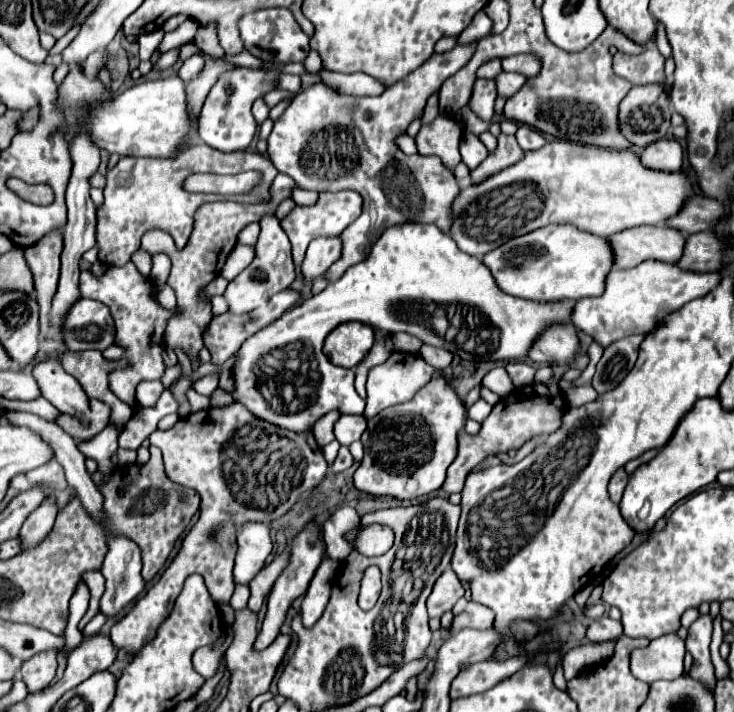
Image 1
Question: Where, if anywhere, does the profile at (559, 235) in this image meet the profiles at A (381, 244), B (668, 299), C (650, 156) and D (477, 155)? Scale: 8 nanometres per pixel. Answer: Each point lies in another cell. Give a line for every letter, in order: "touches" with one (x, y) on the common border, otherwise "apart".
A: touches (516, 296)
B: touches (598, 294)
C: apart
D: apart

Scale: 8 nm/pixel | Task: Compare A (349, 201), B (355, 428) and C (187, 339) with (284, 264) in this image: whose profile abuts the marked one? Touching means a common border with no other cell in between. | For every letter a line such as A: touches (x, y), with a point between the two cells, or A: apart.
A: touches (289, 242)
B: apart
C: touches (265, 213)

